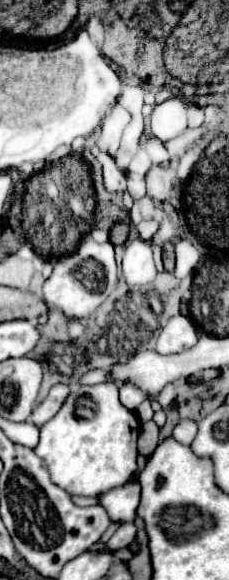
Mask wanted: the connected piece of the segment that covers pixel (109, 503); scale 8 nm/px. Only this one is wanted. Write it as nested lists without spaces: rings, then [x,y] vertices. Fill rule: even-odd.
[[[129,480],[127,484],[97,496],[97,504],[105,508],[111,522],[115,524],[135,522],[139,500],[141,500],[141,484],[137,480]]]

